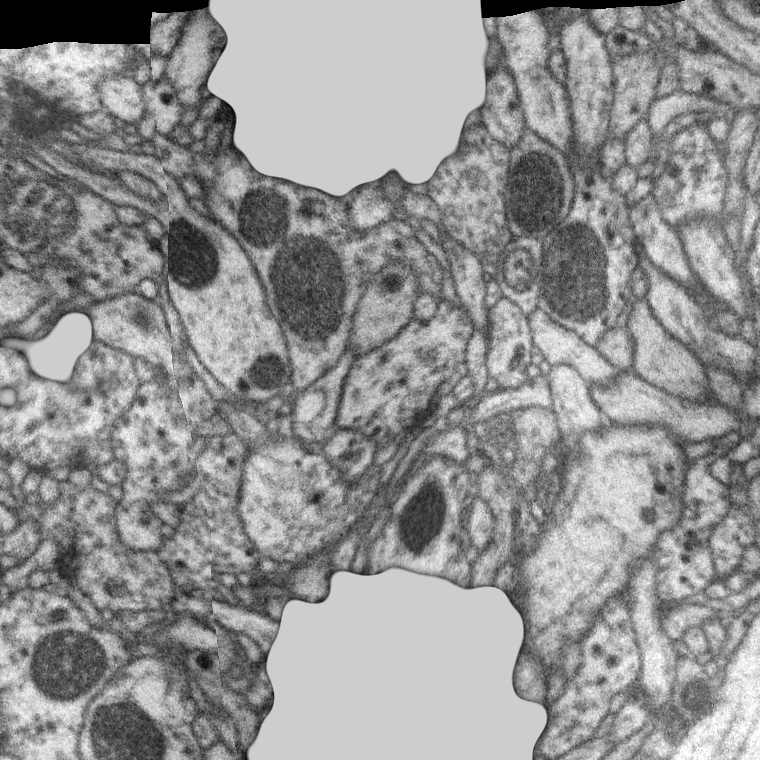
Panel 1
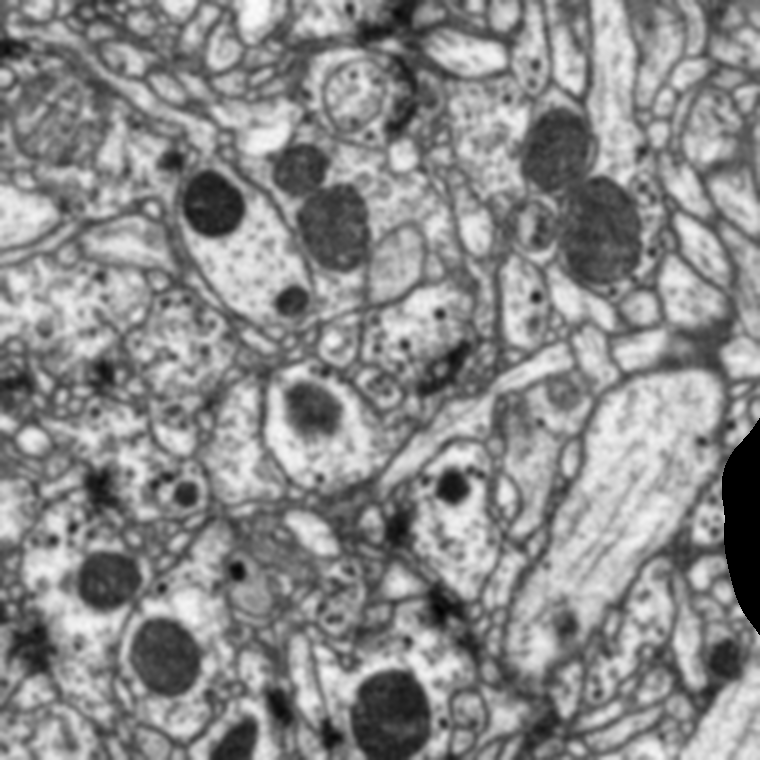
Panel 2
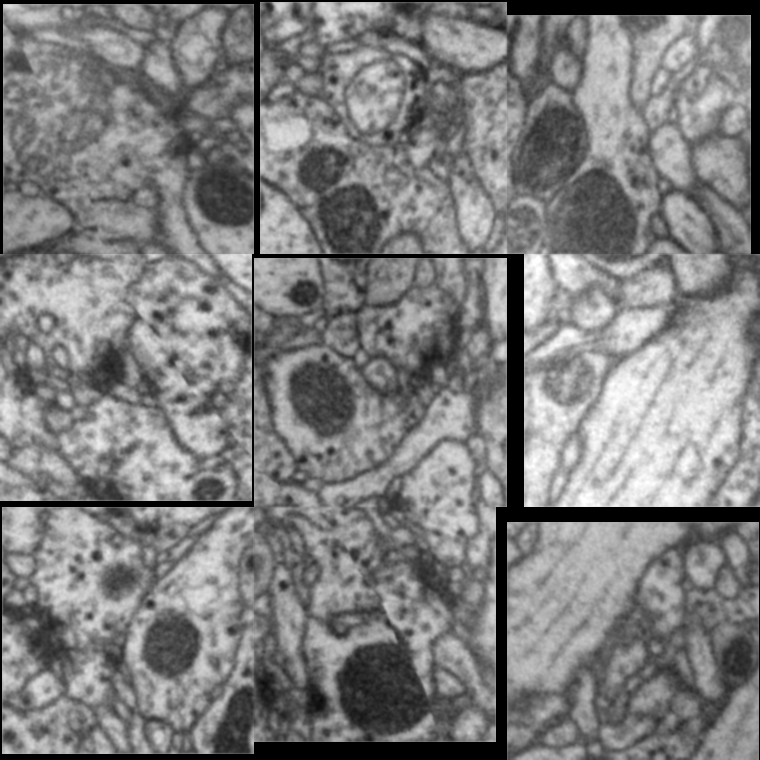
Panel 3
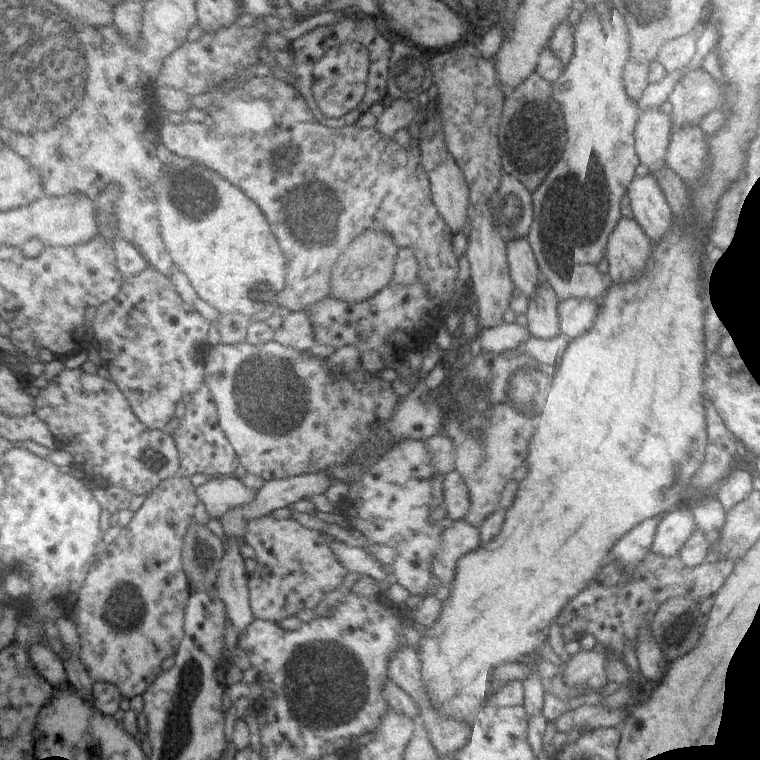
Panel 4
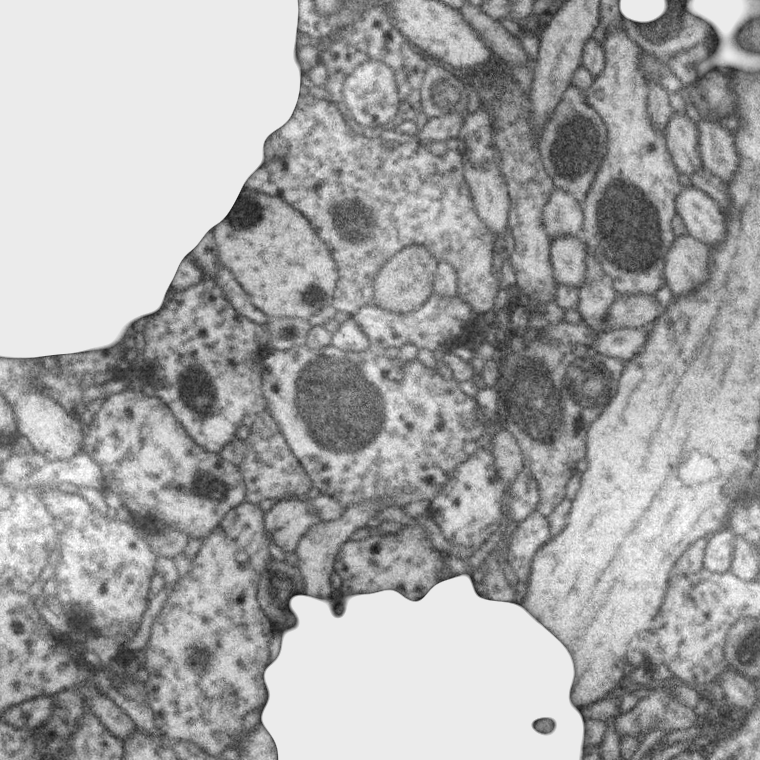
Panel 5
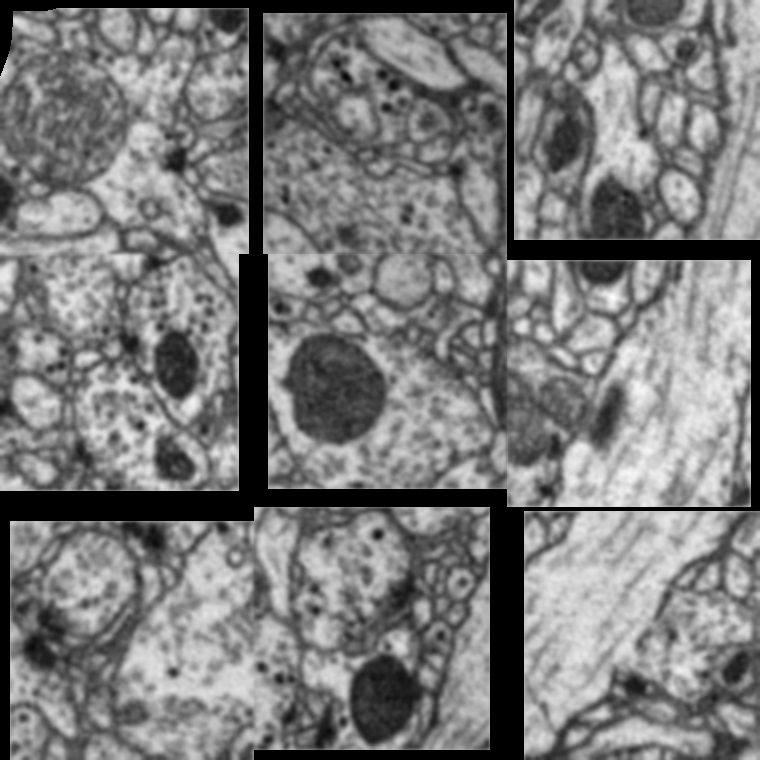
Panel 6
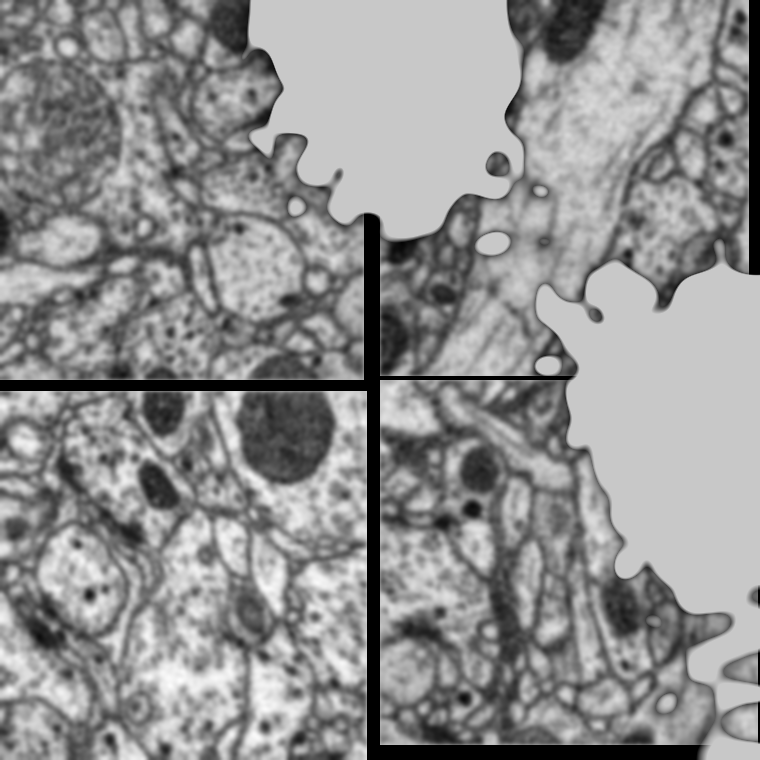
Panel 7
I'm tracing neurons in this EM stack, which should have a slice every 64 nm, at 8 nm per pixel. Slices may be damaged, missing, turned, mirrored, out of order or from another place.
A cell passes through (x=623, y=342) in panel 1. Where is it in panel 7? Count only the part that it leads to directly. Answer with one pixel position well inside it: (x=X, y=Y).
(x=608, y=697)

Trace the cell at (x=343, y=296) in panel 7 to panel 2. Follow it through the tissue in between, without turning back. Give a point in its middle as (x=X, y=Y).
(x=397, y=267)

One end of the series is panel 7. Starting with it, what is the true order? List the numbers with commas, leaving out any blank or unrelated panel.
7, 6, 5, 4, 3, 2, 1

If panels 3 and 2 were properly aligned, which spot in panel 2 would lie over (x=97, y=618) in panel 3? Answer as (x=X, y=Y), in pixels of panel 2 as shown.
(x=87, y=620)

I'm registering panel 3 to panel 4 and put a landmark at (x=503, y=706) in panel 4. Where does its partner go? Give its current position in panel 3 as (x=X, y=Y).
(x=560, y=746)

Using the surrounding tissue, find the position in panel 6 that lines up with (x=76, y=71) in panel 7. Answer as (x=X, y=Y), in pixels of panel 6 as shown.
(x=90, y=62)

